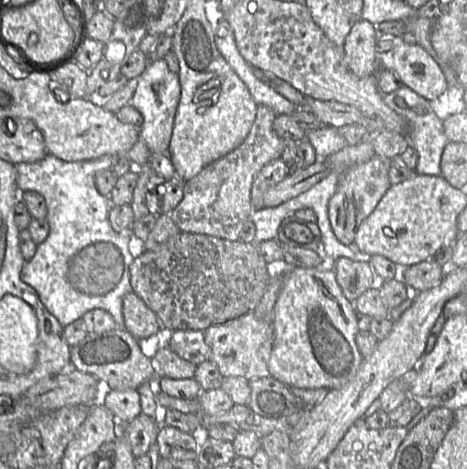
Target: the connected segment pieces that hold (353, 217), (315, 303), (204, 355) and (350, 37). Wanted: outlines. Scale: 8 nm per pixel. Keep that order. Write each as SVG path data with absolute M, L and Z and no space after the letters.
M374 155L367 162L350 167L340 176L337 190L328 202L330 225L340 243L346 246L354 244L361 222L374 211L391 186L388 175L391 162L390 158Z
M325 256L320 266L291 268L283 278L273 312L274 340L268 371L271 377L288 387L328 390L341 388L355 377L363 361L355 340L359 332L354 316L355 306L344 296L336 281L334 262Z
M201 330L173 331L169 349L196 366L210 357L210 348L204 340L204 331Z
M361 19L355 22L344 41L345 58L349 68L358 76L376 74L376 25Z

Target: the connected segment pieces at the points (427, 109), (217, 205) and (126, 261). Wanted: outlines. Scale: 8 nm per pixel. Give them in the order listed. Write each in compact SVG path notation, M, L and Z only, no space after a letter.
M403 85L399 89L389 93L385 97L389 108L402 116L408 123L407 137L417 153L418 162L415 168L417 174L422 175L441 175L441 157L445 146L450 142L445 134L443 120L441 120L433 111L430 101L420 96L408 86Z
M265 105L257 106L255 121L243 143L232 152L205 166L184 183L183 198L170 212L180 231L238 241L244 223L252 213L251 187L258 172L281 157L283 140L273 130L276 114Z
M47 154L33 163L15 164L16 184L20 193L32 190L44 197L48 210L46 219L50 227L47 238L37 246L34 256L25 262L20 277L37 291L44 306L62 327L82 318L92 309L104 309L113 316L117 328L124 328L123 297L131 291L130 265L137 239L134 239L131 230L125 233L113 230L108 218L112 206L109 197L98 192L94 181L95 174L100 170L111 169L115 160L115 156L104 155L92 160L67 162Z

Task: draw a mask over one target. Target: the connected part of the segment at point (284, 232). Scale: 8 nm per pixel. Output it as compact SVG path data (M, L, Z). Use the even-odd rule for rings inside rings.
M290 216L281 222L276 240L280 244L313 251L319 251L322 247L317 223L304 221L296 216Z

